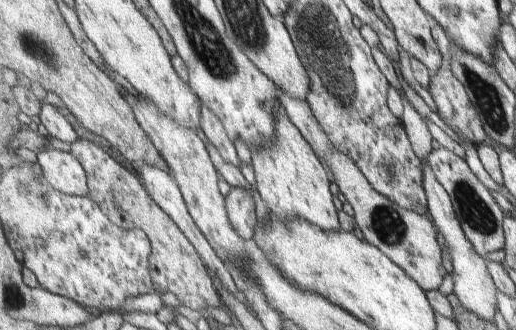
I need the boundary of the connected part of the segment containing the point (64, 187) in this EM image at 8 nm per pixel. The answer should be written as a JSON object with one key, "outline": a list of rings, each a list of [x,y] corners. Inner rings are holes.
{"outline":[[[49,148],[32,158],[37,169],[55,189],[70,196],[88,196],[86,171],[72,153]]]}

